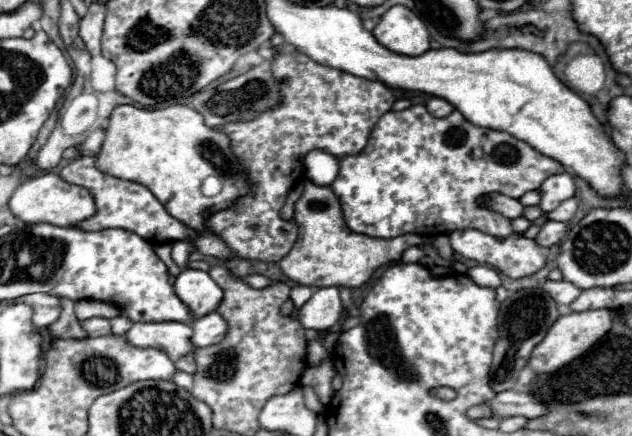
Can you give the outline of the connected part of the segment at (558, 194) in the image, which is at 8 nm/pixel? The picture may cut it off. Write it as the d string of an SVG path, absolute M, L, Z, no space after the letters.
M563 172L563 174L555 174L555 176L549 176L541 188L539 188L539 194L541 194L541 210L547 214L551 210L555 210L563 200L571 198L575 194L575 182L573 182L573 176L569 172Z

